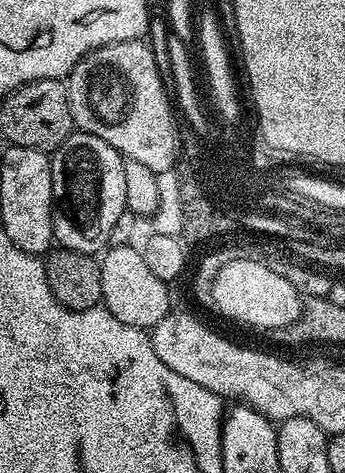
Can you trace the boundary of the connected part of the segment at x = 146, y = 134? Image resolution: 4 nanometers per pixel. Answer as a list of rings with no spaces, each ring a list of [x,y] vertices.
[[[131,39],[130,41],[118,41],[105,47],[100,47],[96,51],[91,51],[89,55],[84,56],[71,73],[66,76],[66,86],[68,88],[68,100],[70,101],[70,117],[72,126],[77,131],[85,131],[94,137],[102,137],[106,145],[110,145],[116,151],[120,152],[125,159],[139,161],[141,165],[146,165],[146,169],[154,172],[171,171],[178,163],[178,140],[176,141],[176,119],[172,116],[172,107],[174,111],[173,100],[162,89],[162,77],[158,77],[158,65],[154,61],[154,53],[151,46],[144,39]]]

